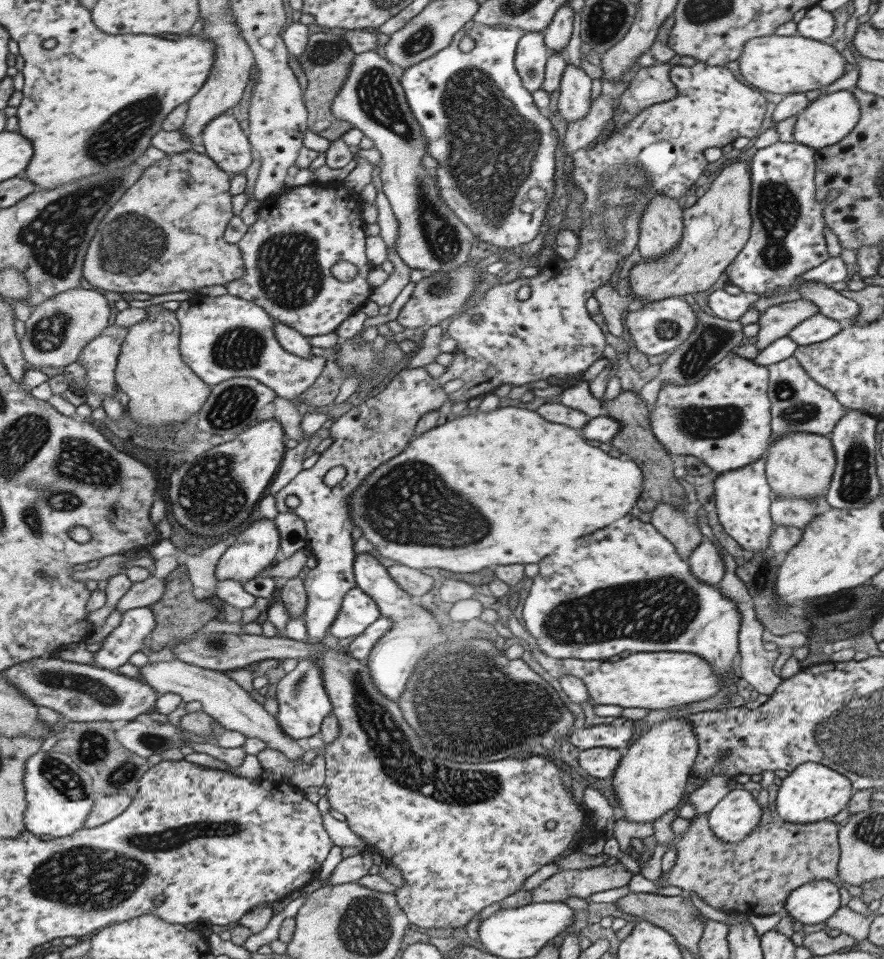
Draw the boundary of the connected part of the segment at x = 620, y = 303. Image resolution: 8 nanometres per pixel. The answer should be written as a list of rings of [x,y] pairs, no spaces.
[[[604,282],[598,286],[593,293],[593,298],[596,298],[599,304],[600,313],[603,315],[606,333],[613,344],[619,347],[622,342],[620,334],[623,332],[623,324],[621,324],[621,316],[623,310],[629,309],[630,306],[640,303],[639,297],[634,297],[631,293],[627,296],[619,296],[618,292],[613,288],[613,285]]]

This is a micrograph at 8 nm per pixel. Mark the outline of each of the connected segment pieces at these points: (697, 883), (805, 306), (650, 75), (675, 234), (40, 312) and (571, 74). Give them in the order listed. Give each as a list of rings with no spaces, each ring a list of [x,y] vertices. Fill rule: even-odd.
[[[708,813],[700,814],[691,819],[687,829],[680,835],[680,839],[673,846],[676,850],[676,859],[673,866],[659,876],[658,886],[677,886],[683,893],[693,892],[707,906],[715,910],[735,912],[746,916],[765,916],[784,913],[783,904],[788,894],[802,884],[812,880],[830,880],[839,885],[846,896],[860,897],[860,886],[853,886],[843,882],[838,877],[838,828],[833,821],[819,820],[817,822],[803,823],[769,823],[755,827],[743,840],[729,844],[719,840],[708,827]]]
[[[801,298],[769,306],[758,316],[759,330],[755,342],[758,352],[774,340],[785,337],[802,320],[817,313],[815,303]]]
[[[656,62],[651,66],[642,67],[637,70],[633,77],[628,82],[625,91],[618,97],[619,104],[612,113],[612,120],[614,121],[615,131],[618,131],[628,120],[631,120],[642,108],[658,105],[660,102],[667,102],[672,98],[675,98],[677,90],[675,86],[669,81],[669,69],[670,66],[667,63]]]
[[[656,194],[644,205],[644,212],[639,216],[637,252],[641,258],[659,258],[673,250],[680,241],[682,235],[682,213],[683,209],[677,204],[677,199]]]
[[[80,285],[42,300],[24,321],[25,332],[19,339],[24,362],[35,367],[67,366],[76,362],[82,348],[107,326],[109,306],[103,295]]]
[[[566,63],[558,85],[557,112],[567,123],[583,118],[591,104],[591,78],[583,69],[577,69]]]

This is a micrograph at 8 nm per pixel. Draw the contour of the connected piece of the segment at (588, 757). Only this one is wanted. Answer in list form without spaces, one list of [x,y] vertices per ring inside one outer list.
[[[595,747],[580,751],[577,762],[589,776],[609,778],[614,773],[621,754],[614,748]]]

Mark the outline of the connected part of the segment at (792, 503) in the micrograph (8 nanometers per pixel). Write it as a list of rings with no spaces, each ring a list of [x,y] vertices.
[[[771,494],[769,512],[773,524],[794,526],[803,530],[806,528],[806,524],[814,520],[821,510],[819,510],[817,500],[782,499]]]

